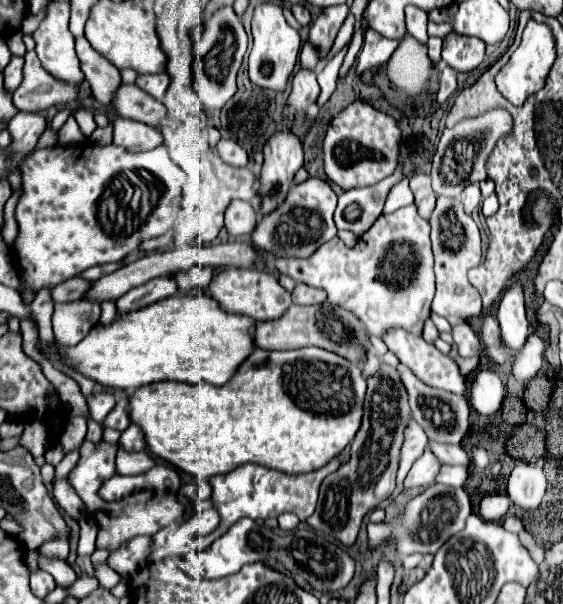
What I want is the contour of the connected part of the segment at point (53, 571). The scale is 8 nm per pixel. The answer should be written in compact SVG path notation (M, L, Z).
M39 556L39 566L41 566L41 570L47 570L47 572L55 578L57 586L69 588L69 586L77 580L77 574L73 572L73 568L71 568L65 560L45 562L45 558L43 558L43 556Z

